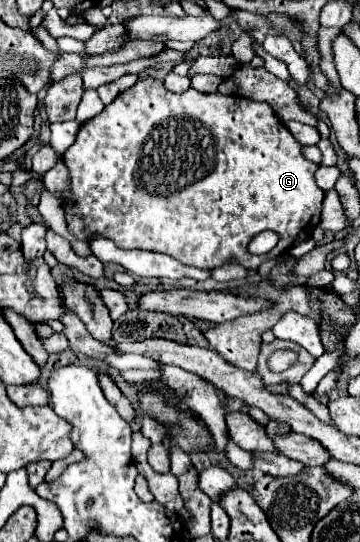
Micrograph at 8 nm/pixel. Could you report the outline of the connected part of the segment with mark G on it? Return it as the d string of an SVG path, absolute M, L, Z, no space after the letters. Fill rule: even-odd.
M152 76L140 78L132 88L124 90L112 104L108 104L98 116L94 116L92 120L82 124L82 128L76 136L76 142L64 154L64 164L70 170L72 192L74 192L74 208L66 214L68 228L74 236L78 236L80 240L86 240L86 234L84 234L84 228L86 228L88 232L96 232L96 234L110 238L118 248L138 248L138 250L164 252L182 264L198 266L202 270L214 270L226 262L236 262L236 264L244 266L246 270L258 270L262 262L266 262L270 258L278 258L280 254L288 252L292 246L310 240L312 230L320 222L320 208L322 208L324 192L314 180L314 172L318 170L318 164L304 158L302 144L288 132L286 126L280 124L280 120L276 118L274 110L268 104L254 102L254 100L244 98L244 96L224 96L220 92L204 94L204 92L198 92L194 88L188 88L188 90L176 94L176 92L166 90L164 82L158 78L152 78ZM262 230L278 232L280 242L276 244L276 248L272 252L262 254L262 256L254 256L248 252L248 244Z

